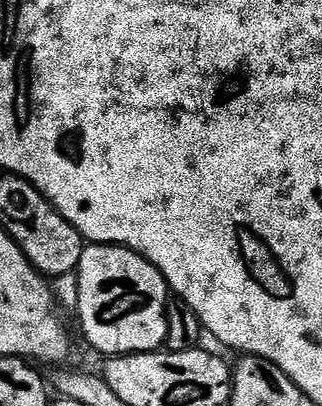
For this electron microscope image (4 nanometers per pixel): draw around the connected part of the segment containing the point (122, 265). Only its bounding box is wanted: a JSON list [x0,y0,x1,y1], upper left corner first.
[77,244,168,358]

